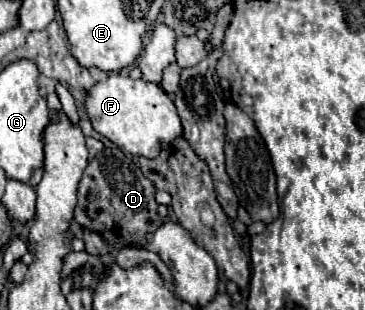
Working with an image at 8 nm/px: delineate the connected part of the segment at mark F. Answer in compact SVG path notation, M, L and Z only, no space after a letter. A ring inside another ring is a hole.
M114 73L108 77L108 81L96 83L88 91L86 111L94 129L102 137L110 139L122 151L132 155L154 159L162 145L182 137L182 123L168 93L156 83L146 83L142 79L134 81L128 77L128 73Z

